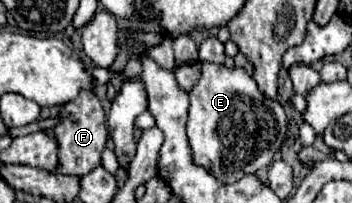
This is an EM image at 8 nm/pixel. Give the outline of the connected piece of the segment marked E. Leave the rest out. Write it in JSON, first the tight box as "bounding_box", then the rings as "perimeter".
{"bounding_box":[187,62,287,184],"perimeter":[[[203,62],[203,74],[201,74],[201,80],[199,84],[189,92],[189,98],[191,98],[191,108],[189,108],[189,122],[187,122],[187,138],[189,138],[189,146],[191,146],[191,152],[193,152],[193,162],[201,168],[205,168],[207,172],[211,172],[221,184],[233,184],[237,182],[239,178],[243,178],[245,174],[255,174],[257,170],[265,168],[271,164],[273,156],[281,150],[281,146],[285,144],[285,138],[287,138],[287,114],[283,110],[283,106],[277,102],[277,100],[271,100],[267,98],[259,88],[257,88],[257,82],[239,66],[235,68],[227,68],[227,66],[219,66],[219,64],[209,64],[209,62]]]}

